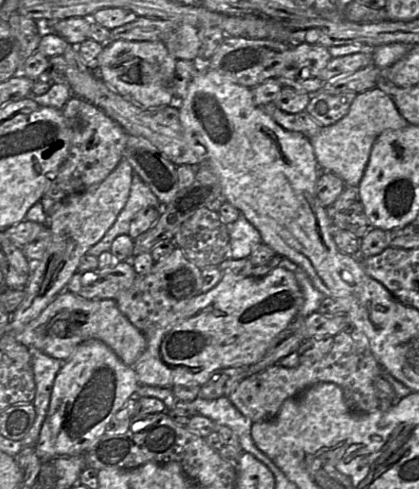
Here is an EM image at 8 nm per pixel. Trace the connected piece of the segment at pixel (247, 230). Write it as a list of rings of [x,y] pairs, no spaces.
[[[242,215],[234,223],[226,225],[230,235],[230,259],[248,258],[262,243],[258,230]]]

